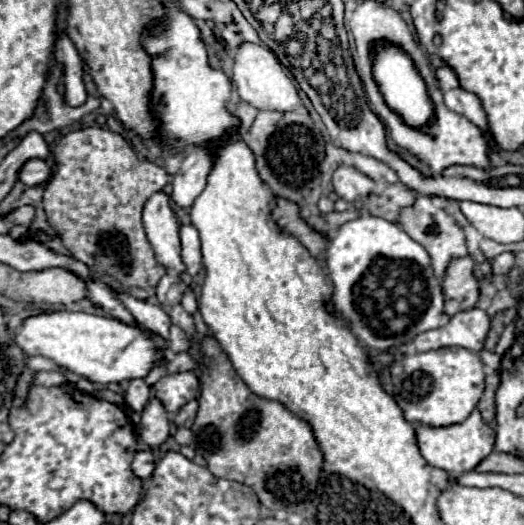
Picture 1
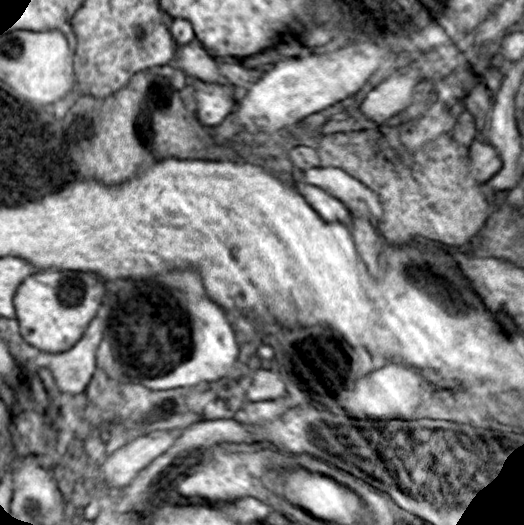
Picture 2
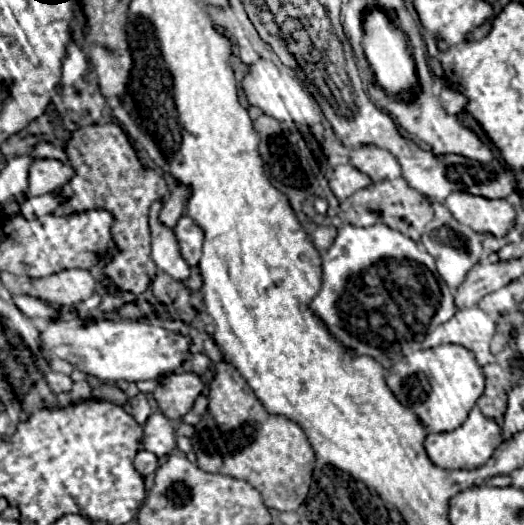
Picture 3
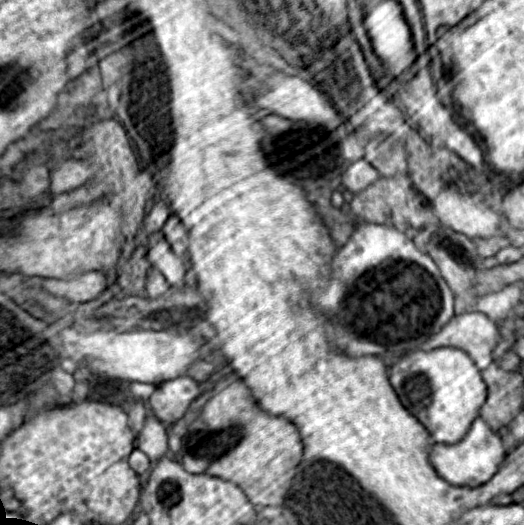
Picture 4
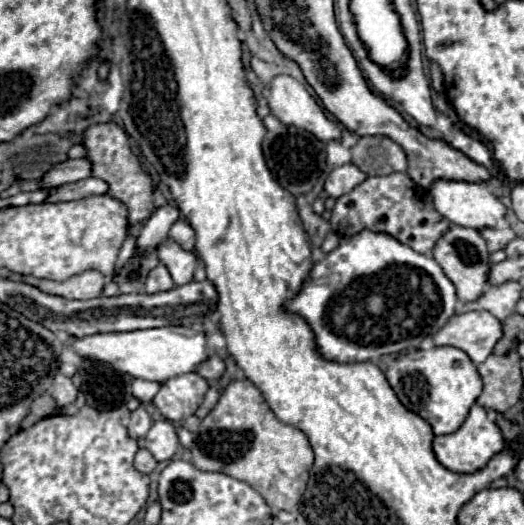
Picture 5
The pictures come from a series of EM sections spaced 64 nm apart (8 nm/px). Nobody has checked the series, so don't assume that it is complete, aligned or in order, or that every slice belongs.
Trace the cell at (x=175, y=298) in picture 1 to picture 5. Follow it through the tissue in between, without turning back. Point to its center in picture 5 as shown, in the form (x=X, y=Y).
(x=159, y=281)

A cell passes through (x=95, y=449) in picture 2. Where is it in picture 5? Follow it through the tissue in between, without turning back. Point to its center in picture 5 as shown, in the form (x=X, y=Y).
(x=519, y=247)

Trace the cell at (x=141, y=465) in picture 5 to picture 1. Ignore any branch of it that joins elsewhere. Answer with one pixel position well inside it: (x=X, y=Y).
(x=144, y=465)

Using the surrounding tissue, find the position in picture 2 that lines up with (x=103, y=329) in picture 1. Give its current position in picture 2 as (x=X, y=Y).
(x=322, y=98)

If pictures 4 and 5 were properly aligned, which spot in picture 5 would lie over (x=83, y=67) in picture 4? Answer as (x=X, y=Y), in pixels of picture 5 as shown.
(x=80, y=74)

